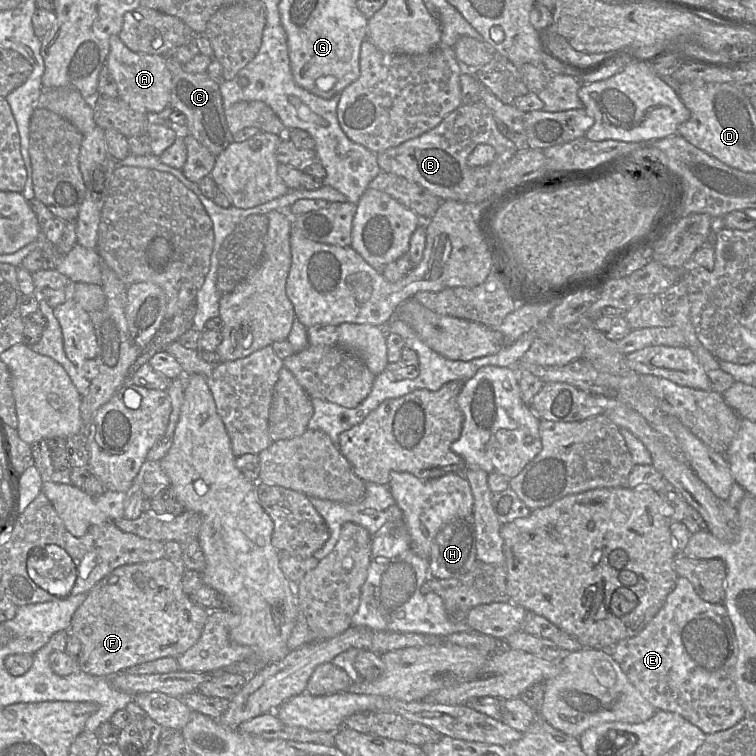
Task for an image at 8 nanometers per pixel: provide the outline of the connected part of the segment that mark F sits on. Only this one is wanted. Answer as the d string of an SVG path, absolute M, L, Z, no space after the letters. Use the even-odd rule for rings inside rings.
M161 558L159 560L124 565L116 568L103 579L101 579L88 593L86 600L79 606L74 612L69 633L76 636L81 642L81 652L78 657L78 669L82 672L99 677L111 677L126 670L127 668L154 661L165 657L177 658L185 653L192 646L194 646L201 637L202 631L208 619L209 612L203 607L192 602L183 591L182 579L180 574L180 568L178 565L174 565L169 559Z

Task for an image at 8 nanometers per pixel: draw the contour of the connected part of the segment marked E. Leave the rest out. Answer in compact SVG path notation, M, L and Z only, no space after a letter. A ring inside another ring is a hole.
M678 577L674 589L649 624L638 635L620 641L610 653L630 682L657 710L675 712L707 735L727 730L747 716L734 681L738 641L727 610L724 604L701 599L685 577Z

